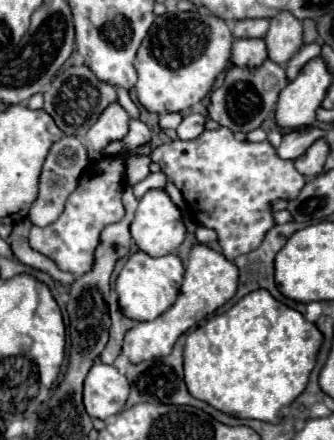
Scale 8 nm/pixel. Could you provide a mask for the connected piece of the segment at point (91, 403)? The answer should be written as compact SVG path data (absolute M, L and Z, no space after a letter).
M96 362L84 382L84 406L92 418L108 420L124 408L128 380L114 366Z

